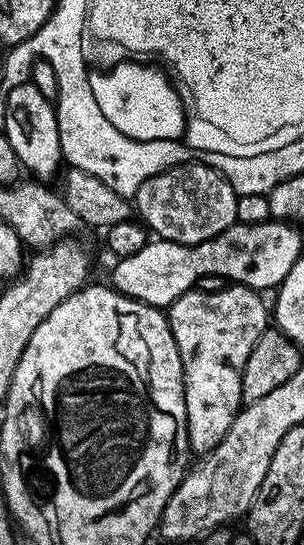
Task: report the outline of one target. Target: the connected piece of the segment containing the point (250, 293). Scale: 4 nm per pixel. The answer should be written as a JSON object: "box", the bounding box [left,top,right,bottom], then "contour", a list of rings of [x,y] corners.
{"box":[167,286,267,453],"contour":[[[226,286],[217,292],[190,290],[167,309],[171,334],[185,371],[190,453],[213,452],[243,407],[241,371],[267,327],[267,304],[265,308],[261,296],[260,291],[244,286]]]}

